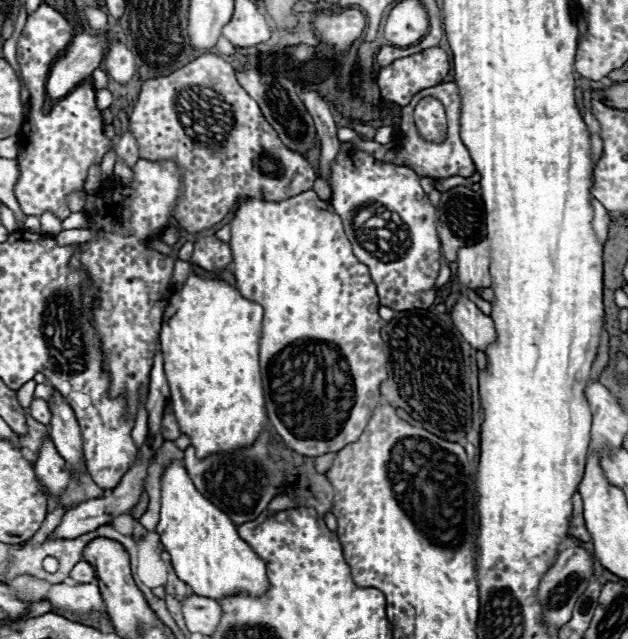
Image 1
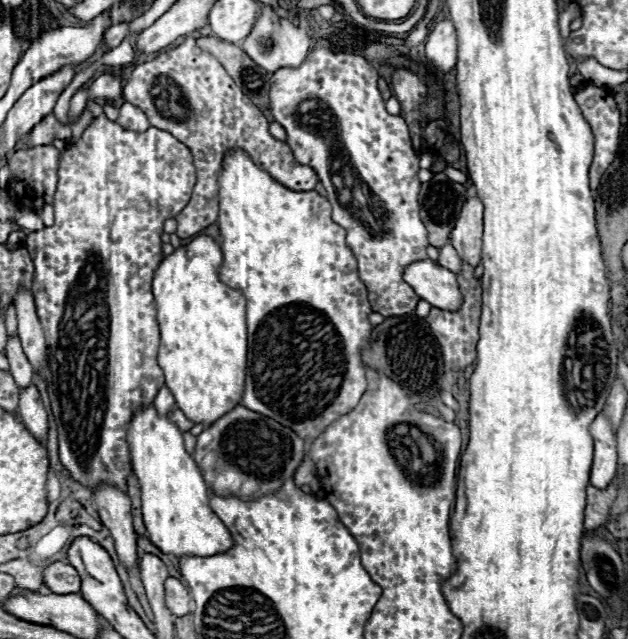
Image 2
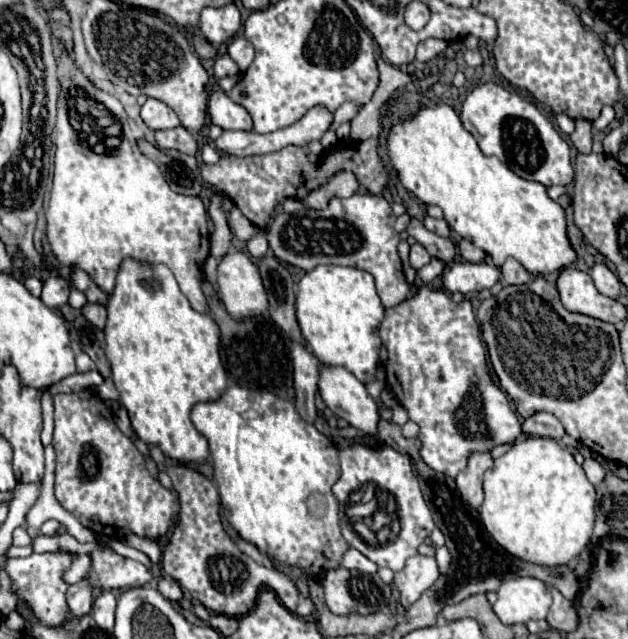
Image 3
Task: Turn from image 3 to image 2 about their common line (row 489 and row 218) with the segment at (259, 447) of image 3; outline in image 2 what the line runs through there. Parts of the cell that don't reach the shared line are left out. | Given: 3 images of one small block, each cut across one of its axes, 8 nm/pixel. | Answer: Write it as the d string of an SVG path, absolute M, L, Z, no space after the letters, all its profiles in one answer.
M232 150L224 156L222 168L218 172L218 204L220 204L218 226L220 226L220 236L222 236L222 264L220 264L218 276L230 288L242 290L242 294L246 298L248 360L246 360L244 394L242 394L240 404L254 410L254 412L260 412L264 416L274 418L276 422L280 422L280 424L292 428L294 432L298 432L298 436L302 440L312 442L314 438L320 436L320 432L324 432L324 428L328 424L332 424L332 420L336 420L336 416L342 416L344 412L350 412L360 402L360 396L364 394L364 388L366 388L366 380L364 380L364 368L366 366L362 364L360 350L364 348L364 344L368 344L370 332L374 328L368 320L368 314L372 310L370 310L370 304L368 304L366 286L358 278L356 258L354 258L352 250L346 246L346 230L330 218L330 202L324 196L320 196L316 190L296 192L296 190L290 190L290 188L282 186L266 170L262 170L250 158L250 154L246 154L244 150Z

